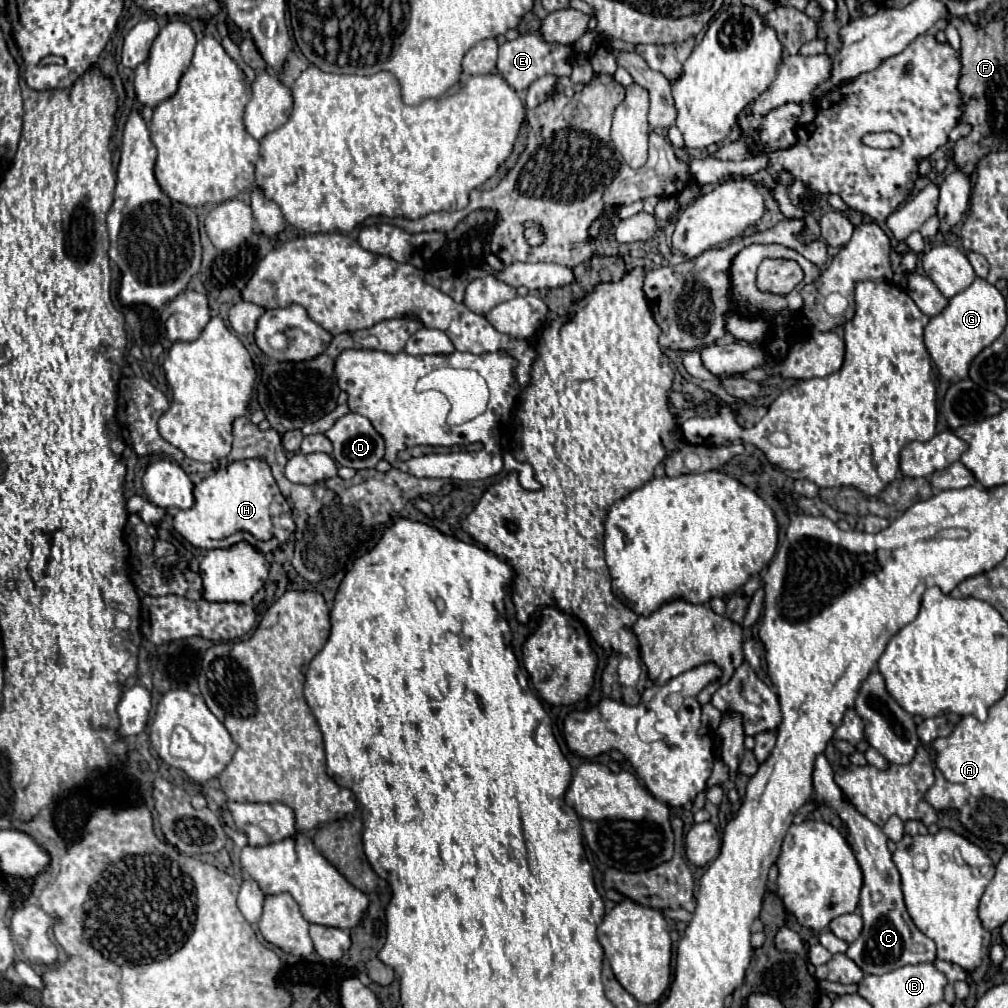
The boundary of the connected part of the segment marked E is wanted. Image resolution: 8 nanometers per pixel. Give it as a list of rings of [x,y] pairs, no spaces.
[[[540,32],[524,34],[524,36],[520,36],[516,40],[508,40],[500,46],[498,72],[504,74],[506,82],[514,90],[526,90],[534,80],[538,80],[546,74],[570,76],[570,72],[572,72],[572,66],[568,62],[570,54],[572,54],[572,46],[568,46],[568,44],[550,44],[540,36]]]

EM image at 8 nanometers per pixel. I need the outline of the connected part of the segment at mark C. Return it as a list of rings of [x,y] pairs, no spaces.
[[[818,754],[818,758],[816,758],[812,782],[814,782],[816,796],[822,798],[826,804],[830,804],[842,818],[844,828],[846,828],[846,840],[848,840],[850,848],[854,850],[854,856],[860,862],[860,868],[864,872],[864,886],[862,886],[862,894],[860,894],[860,914],[864,918],[864,930],[862,930],[860,938],[850,944],[846,956],[852,958],[864,970],[864,974],[884,974],[884,972],[896,970],[906,964],[934,962],[936,954],[920,954],[920,948],[912,936],[912,928],[906,924],[906,920],[902,918],[902,912],[896,906],[896,904],[902,904],[900,874],[892,862],[890,850],[886,846],[888,838],[884,836],[884,832],[874,822],[870,822],[866,816],[862,816],[844,798],[844,792],[834,782],[832,768],[824,754]]]

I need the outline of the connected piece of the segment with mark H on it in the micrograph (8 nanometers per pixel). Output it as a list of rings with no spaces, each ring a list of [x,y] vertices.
[[[248,458],[228,464],[206,476],[194,488],[194,506],[174,516],[174,530],[192,546],[206,550],[210,540],[222,540],[238,532],[248,532],[258,542],[270,542],[270,548],[282,548],[294,534],[292,510],[280,494],[266,460]]]

